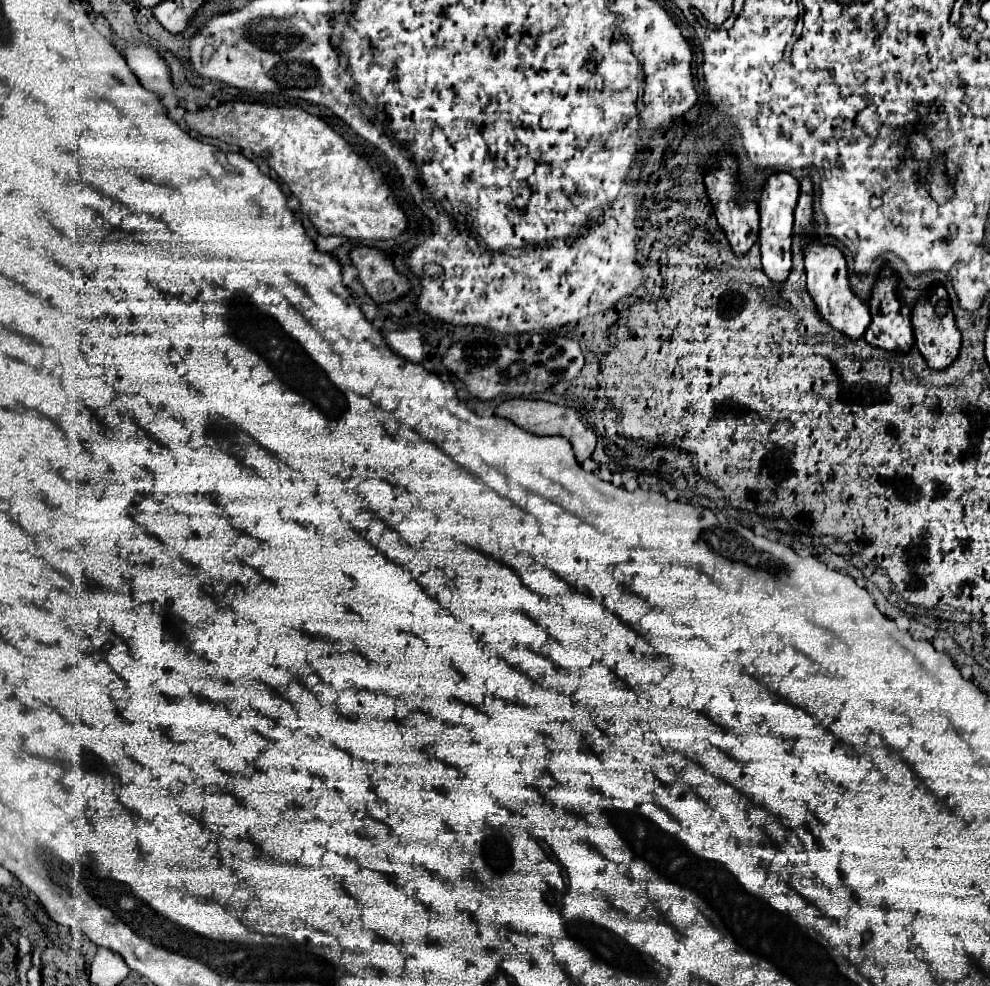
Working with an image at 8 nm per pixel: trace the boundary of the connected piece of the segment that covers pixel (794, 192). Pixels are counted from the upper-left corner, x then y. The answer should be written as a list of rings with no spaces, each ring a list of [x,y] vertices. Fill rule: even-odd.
[[[776,172],[772,174],[760,194],[760,250],[762,250],[762,268],[766,276],[774,282],[784,282],[790,268],[792,268],[792,254],[790,254],[790,242],[792,242],[792,224],[794,224],[794,208],[798,202],[798,180],[788,172]]]

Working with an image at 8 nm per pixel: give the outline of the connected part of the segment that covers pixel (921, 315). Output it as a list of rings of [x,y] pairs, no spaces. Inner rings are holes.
[[[936,284],[928,290],[926,296],[920,296],[912,308],[912,330],[914,330],[916,346],[920,354],[926,358],[928,366],[936,370],[950,366],[952,360],[958,356],[958,348],[960,348],[960,332],[956,328],[956,318],[952,312],[940,312],[944,304],[950,308],[948,292],[942,284]]]

